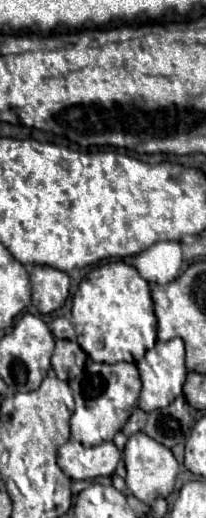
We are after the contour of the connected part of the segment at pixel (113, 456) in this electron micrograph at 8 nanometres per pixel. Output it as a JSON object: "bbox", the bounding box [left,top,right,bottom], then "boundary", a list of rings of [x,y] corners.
{"bbox":[57,437,121,481],"boundary":[[[71,437],[57,451],[57,465],[67,477],[75,481],[113,475],[119,459],[121,453],[113,441],[105,441],[95,447],[83,447],[77,439]]]}

